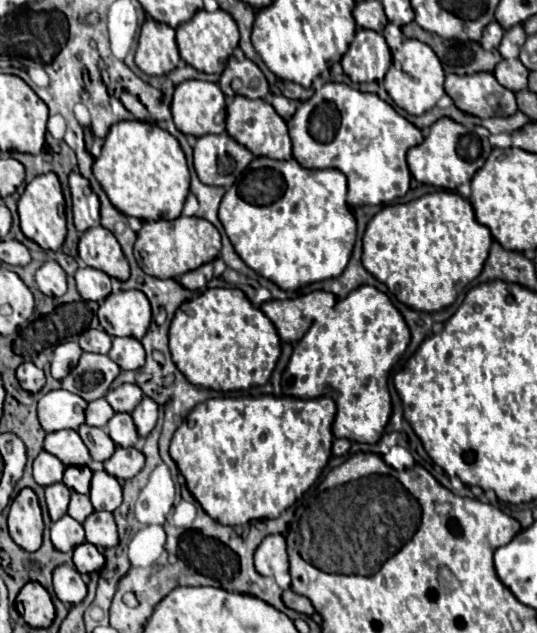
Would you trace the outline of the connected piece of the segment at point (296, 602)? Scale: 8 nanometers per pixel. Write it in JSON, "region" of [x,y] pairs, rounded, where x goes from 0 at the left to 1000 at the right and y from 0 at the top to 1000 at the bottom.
{"region":[[[540,929],[525,935],[525,951],[529,951],[536,961],[544,961],[544,964],[551,964],[551,967],[559,967],[559,970],[574,970],[574,973],[581,973],[581,970],[588,967],[588,964],[581,961],[581,954],[577,954],[574,945],[566,945],[566,942],[544,935]]]}

